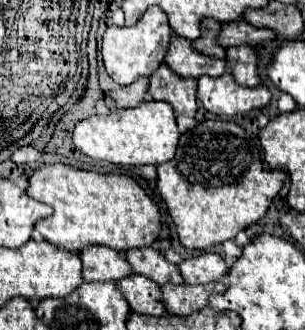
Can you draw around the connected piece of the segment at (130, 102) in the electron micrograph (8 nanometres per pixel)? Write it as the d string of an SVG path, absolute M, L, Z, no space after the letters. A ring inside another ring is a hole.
M141 77L133 85L127 85L127 87L113 85L109 95L119 109L131 109L147 101L147 91L149 91L149 77Z

